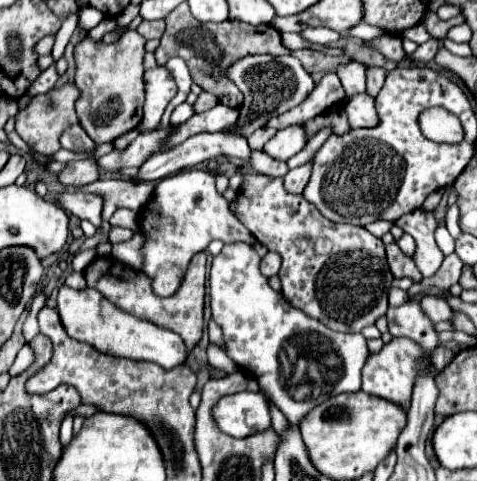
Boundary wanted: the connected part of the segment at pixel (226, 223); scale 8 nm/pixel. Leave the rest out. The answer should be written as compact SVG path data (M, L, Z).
M184 169L172 177L158 181L154 189L154 199L138 213L140 229L146 237L144 253L144 273L152 277L152 289L160 297L172 295L184 277L190 259L204 251L212 239L224 243L242 241L255 244L255 237L230 210L226 201L214 187L214 175L204 169Z

